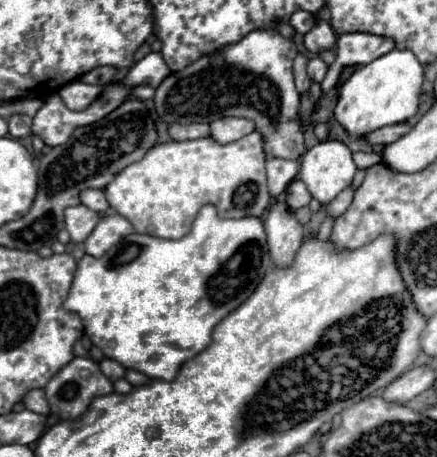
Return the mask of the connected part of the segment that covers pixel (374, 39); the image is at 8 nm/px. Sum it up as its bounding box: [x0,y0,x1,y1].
[321,33,395,91]

